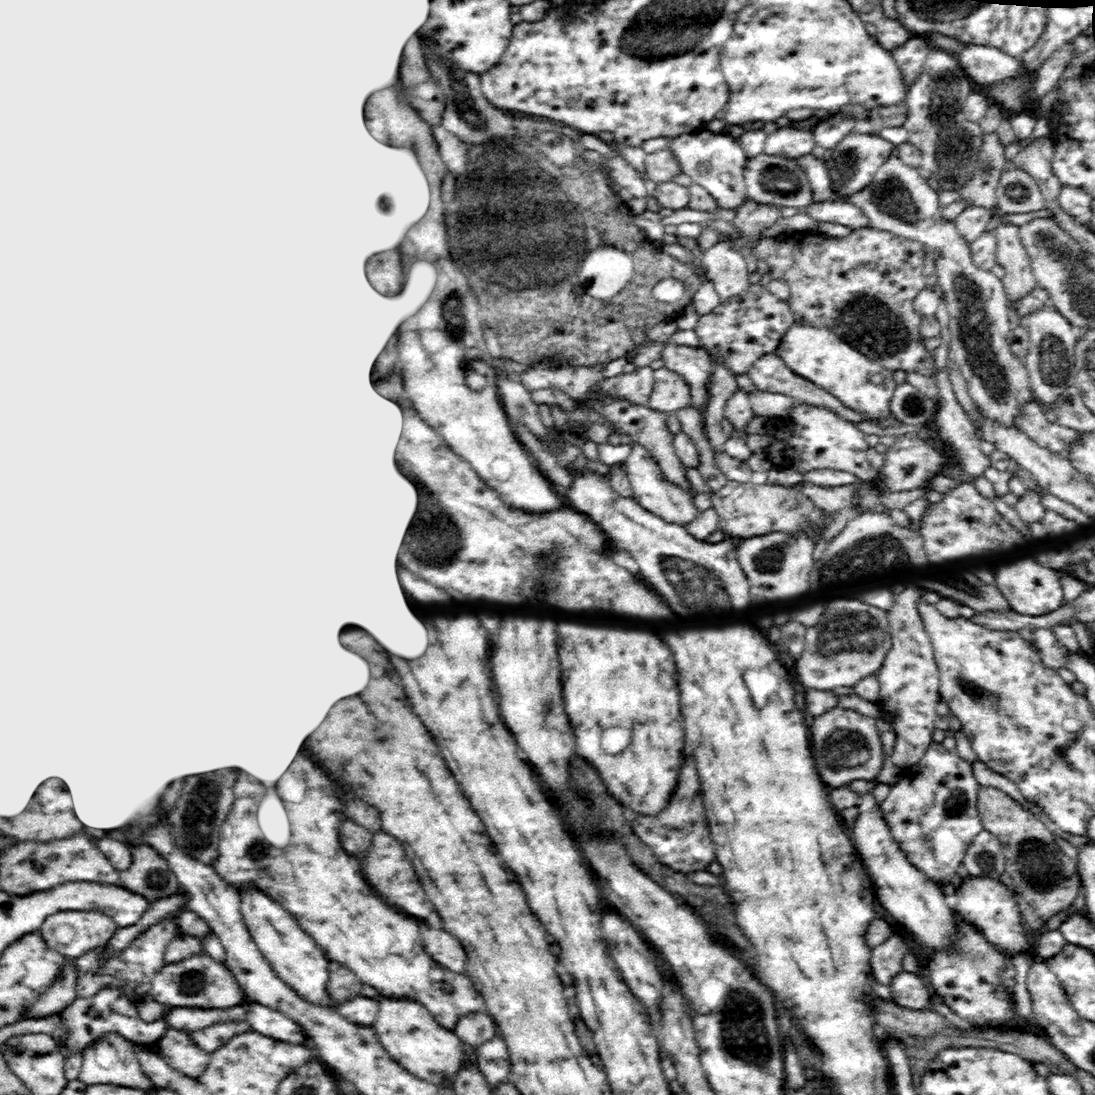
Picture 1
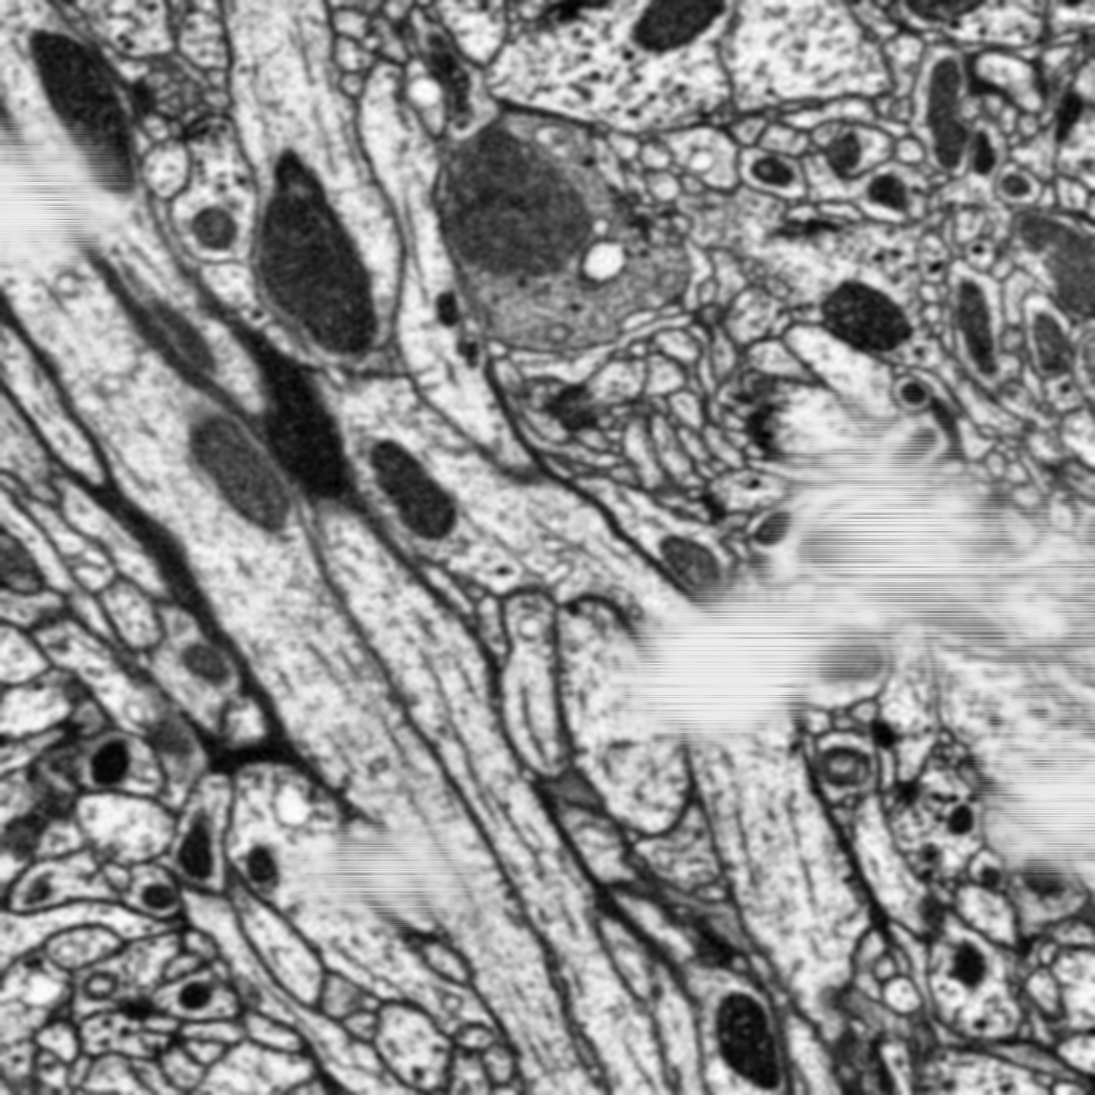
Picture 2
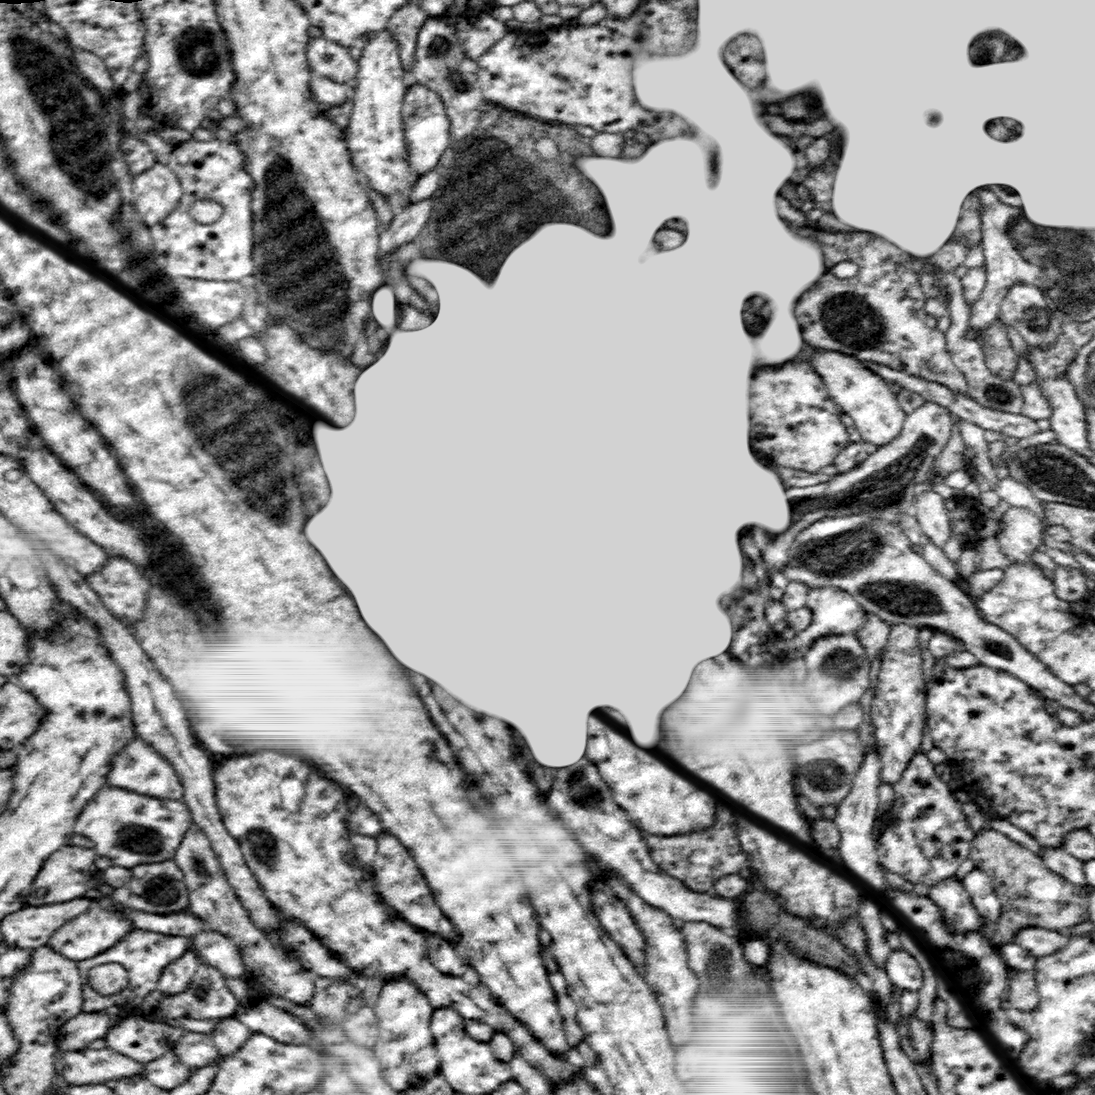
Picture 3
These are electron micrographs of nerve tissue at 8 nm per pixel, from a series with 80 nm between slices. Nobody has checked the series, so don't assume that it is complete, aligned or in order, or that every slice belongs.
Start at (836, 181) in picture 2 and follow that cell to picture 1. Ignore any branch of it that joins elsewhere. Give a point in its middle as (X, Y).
(899, 201)

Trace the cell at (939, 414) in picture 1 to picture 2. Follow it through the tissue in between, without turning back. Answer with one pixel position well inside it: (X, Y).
(973, 447)

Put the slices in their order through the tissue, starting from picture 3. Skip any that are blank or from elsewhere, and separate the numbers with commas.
3, 2, 1

